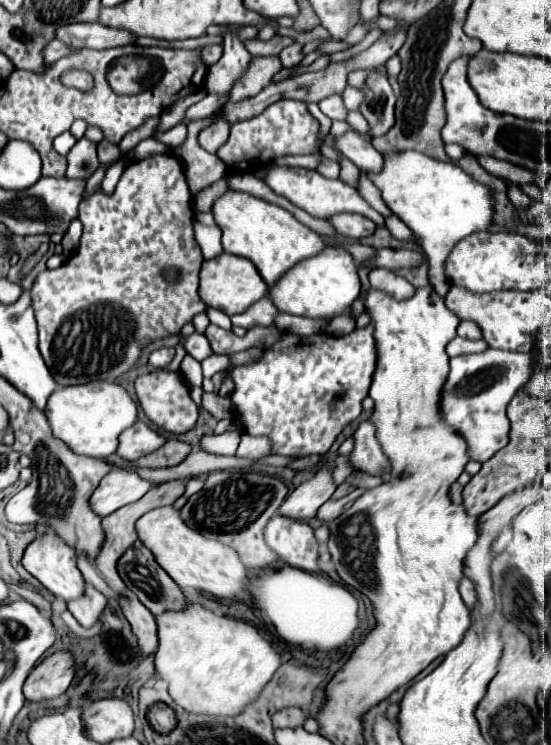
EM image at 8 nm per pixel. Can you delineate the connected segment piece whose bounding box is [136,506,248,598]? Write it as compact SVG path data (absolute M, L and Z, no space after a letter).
M174 506L156 508L144 514L136 522L136 532L140 542L154 554L156 562L180 588L196 588L216 598L234 598L248 582L248 570L240 562L238 554L230 546L218 540L208 540L188 528Z

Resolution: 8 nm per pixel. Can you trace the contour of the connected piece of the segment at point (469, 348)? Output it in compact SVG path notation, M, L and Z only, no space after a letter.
M456 336L456 338L448 344L446 352L448 352L450 358L454 358L454 356L460 356L460 354L472 354L472 352L480 352L480 350L486 350L486 348L488 348L488 346L486 346L486 342L482 342L482 340L466 340L466 338Z

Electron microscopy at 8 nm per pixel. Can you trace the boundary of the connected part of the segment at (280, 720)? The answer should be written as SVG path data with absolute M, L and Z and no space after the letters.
M282 708L272 714L274 728L298 728L306 720L306 712L300 708Z

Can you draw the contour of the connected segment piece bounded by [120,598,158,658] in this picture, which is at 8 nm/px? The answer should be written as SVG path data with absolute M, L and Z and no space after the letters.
M122 598L120 606L122 606L122 612L124 612L126 620L130 622L136 638L138 638L138 650L142 650L144 658L152 656L154 650L158 648L154 616L136 598Z

